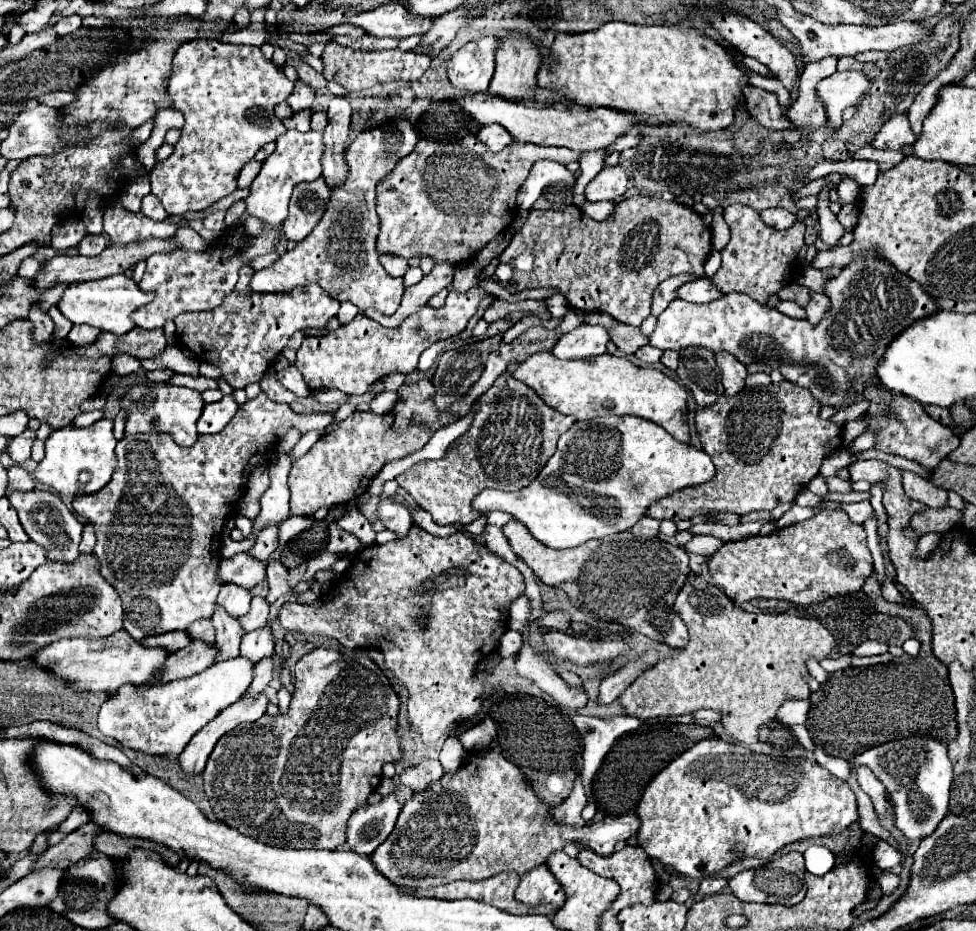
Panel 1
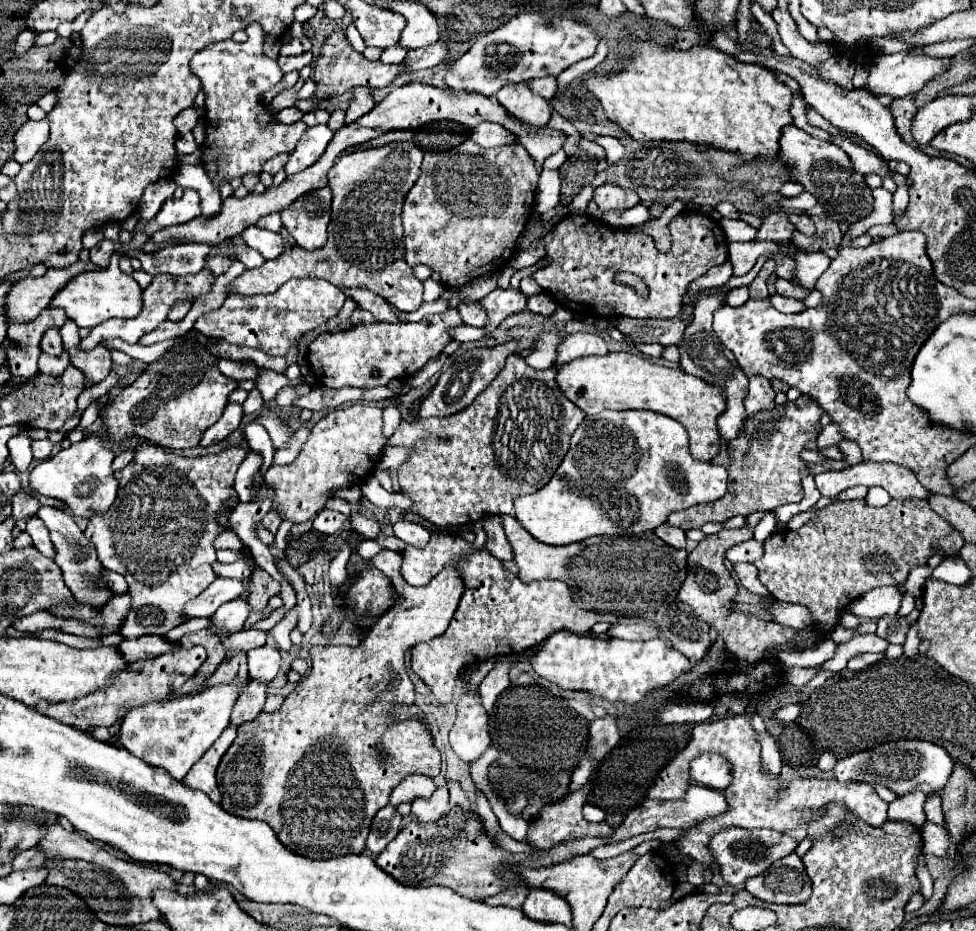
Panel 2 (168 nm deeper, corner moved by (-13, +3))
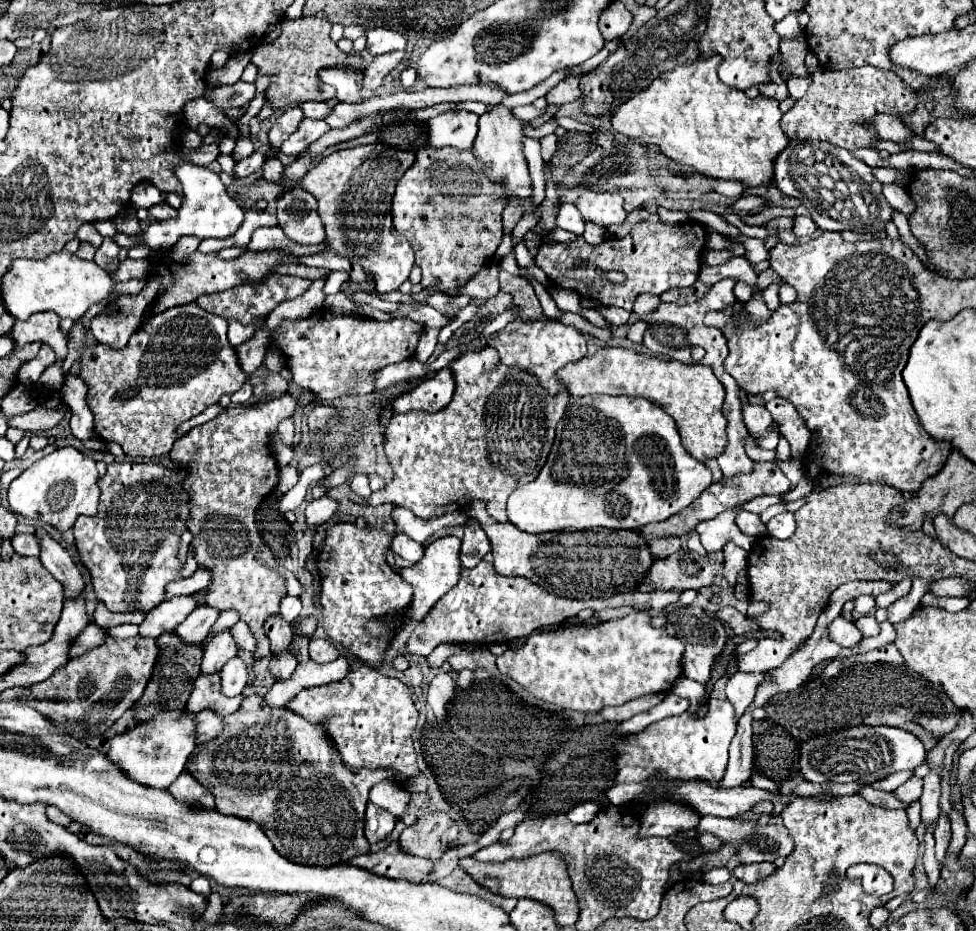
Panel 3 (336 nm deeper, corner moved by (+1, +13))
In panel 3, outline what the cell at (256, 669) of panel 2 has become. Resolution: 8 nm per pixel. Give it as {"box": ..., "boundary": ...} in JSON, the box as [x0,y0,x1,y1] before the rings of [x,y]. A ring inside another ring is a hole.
{"box":[221,657,249,697],"boundary":[[[233,657],[223,669],[221,669],[221,691],[227,697],[237,697],[245,689],[249,681],[249,669],[245,667],[243,659]]]}

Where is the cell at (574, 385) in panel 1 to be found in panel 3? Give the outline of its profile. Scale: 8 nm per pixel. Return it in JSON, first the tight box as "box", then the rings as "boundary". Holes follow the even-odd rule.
{"box":[557,347,727,463],"boundary":[[[605,347],[573,365],[565,365],[557,377],[575,397],[589,393],[639,395],[651,403],[657,403],[677,423],[683,447],[701,463],[719,457],[727,447],[727,417],[723,415],[725,387],[715,377],[713,369],[705,365],[683,365],[677,361],[663,361],[651,355],[635,353],[631,349]]]}

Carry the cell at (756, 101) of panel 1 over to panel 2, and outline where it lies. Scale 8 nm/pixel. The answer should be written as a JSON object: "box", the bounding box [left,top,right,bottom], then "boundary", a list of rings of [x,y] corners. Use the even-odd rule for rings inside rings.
{"box":[781,123,873,223],"boundary":[[[793,123],[783,127],[781,133],[781,157],[787,167],[791,167],[791,181],[803,183],[805,191],[813,193],[817,201],[825,207],[825,211],[831,215],[831,219],[841,221],[847,219],[849,223],[855,223],[857,219],[865,217],[873,209],[873,197],[871,191],[865,187],[865,177],[853,173],[851,161],[843,149],[829,141],[821,141]]]}

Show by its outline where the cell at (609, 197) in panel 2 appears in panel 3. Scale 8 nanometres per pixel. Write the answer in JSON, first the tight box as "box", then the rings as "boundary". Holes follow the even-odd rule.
{"box":[575,189,627,229],"boundary":[[[585,189],[575,205],[581,211],[583,221],[601,225],[605,229],[613,223],[623,223],[627,217],[621,195],[617,193],[593,193],[591,189]]]}

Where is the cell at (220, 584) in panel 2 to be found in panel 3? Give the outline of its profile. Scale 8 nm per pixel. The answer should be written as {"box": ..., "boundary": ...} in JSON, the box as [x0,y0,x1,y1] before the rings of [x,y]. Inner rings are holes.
{"box":[139,595,195,637],"boundary":[[[195,595],[173,597],[171,601],[163,601],[147,613],[145,621],[139,625],[139,635],[159,637],[165,631],[173,631],[195,607]]]}

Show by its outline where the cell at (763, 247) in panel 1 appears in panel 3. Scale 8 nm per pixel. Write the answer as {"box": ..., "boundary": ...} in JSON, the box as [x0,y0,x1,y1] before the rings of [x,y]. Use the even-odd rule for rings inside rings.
{"box":[741,237,769,265],"boundary":[[[745,237],[741,239],[741,245],[745,245],[747,249],[747,261],[753,265],[753,263],[759,263],[759,261],[765,261],[769,259],[769,249],[765,249],[763,241],[761,239],[751,239],[751,237]]]}

